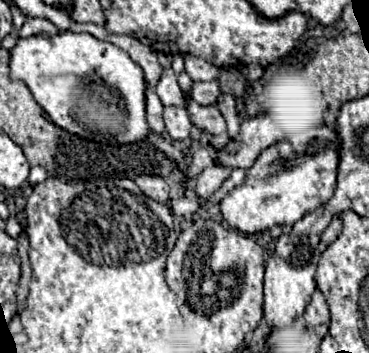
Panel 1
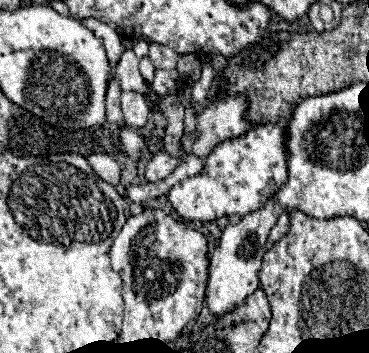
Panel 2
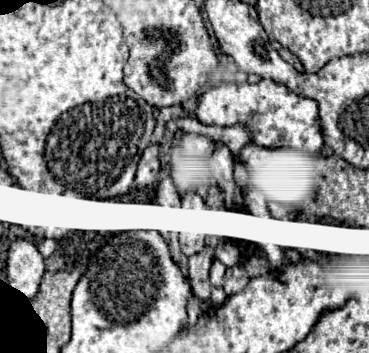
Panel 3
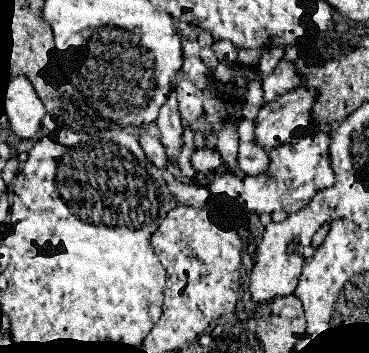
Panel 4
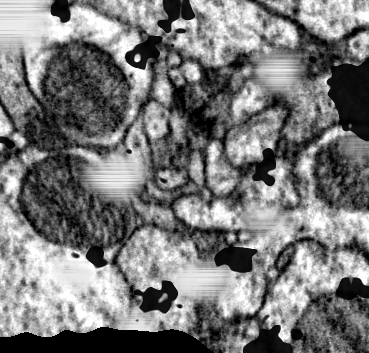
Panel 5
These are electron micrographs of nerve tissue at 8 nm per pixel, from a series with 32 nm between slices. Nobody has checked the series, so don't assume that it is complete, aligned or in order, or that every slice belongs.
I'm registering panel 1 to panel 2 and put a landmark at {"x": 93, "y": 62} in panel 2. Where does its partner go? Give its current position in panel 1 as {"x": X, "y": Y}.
{"x": 132, "y": 82}

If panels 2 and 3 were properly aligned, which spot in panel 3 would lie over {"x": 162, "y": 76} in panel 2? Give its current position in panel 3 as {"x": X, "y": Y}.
{"x": 229, "y": 261}

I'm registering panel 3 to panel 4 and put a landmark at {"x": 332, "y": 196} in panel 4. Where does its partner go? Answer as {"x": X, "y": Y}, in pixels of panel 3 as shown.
{"x": 309, "y": 90}

